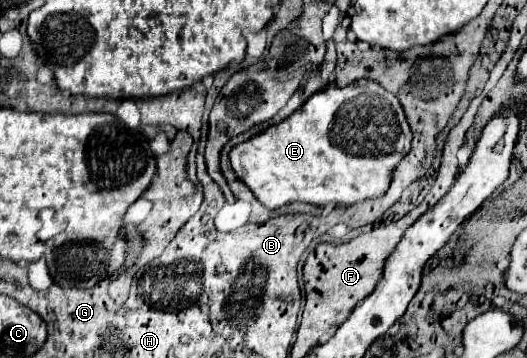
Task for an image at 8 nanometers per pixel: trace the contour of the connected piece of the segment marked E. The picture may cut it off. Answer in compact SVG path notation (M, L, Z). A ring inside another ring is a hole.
M359 79L345 89L329 87L315 93L281 123L275 123L257 137L235 145L229 153L229 161L237 177L267 209L279 209L297 201L317 207L325 207L329 203L351 207L365 199L377 199L385 195L391 185L395 167L409 153L409 149L411 127L399 99L377 85L377 81Z

